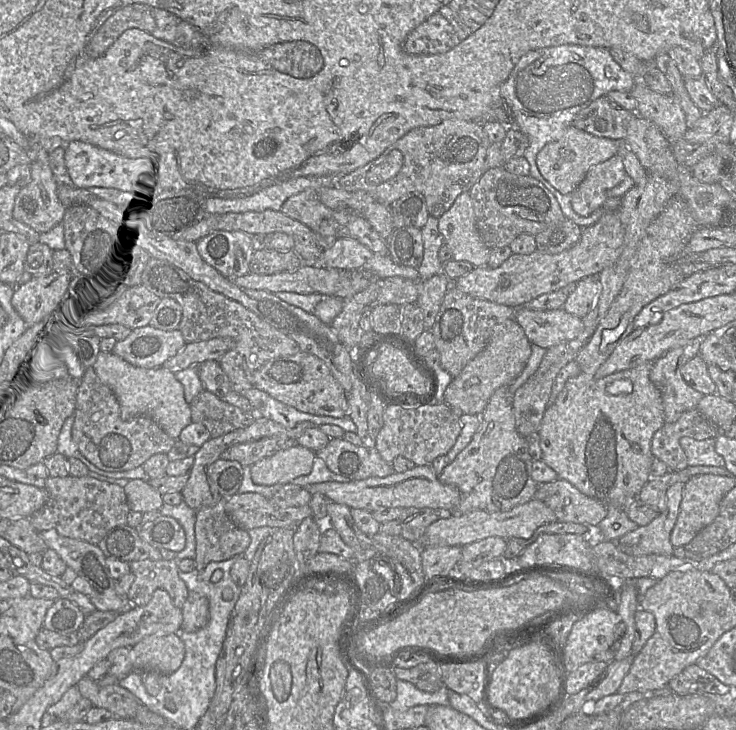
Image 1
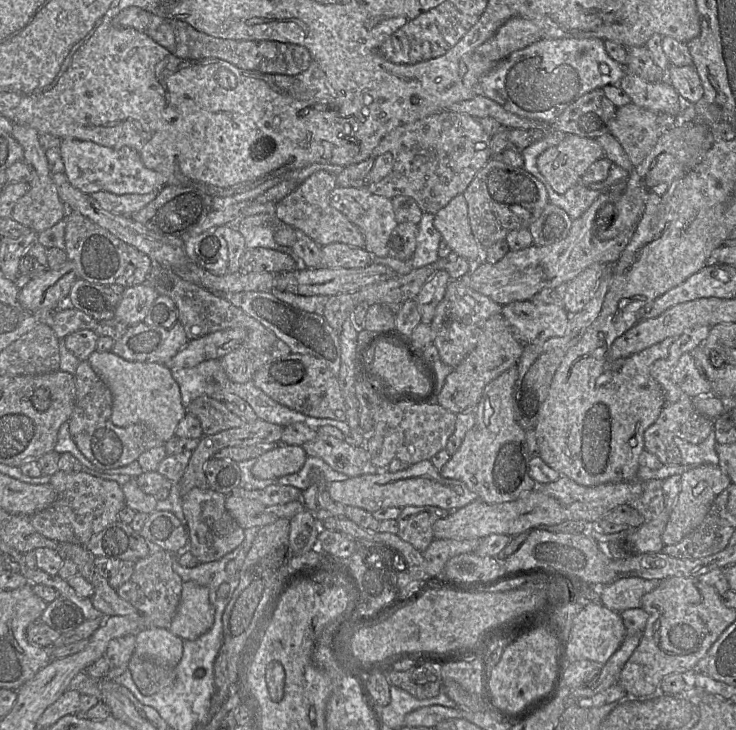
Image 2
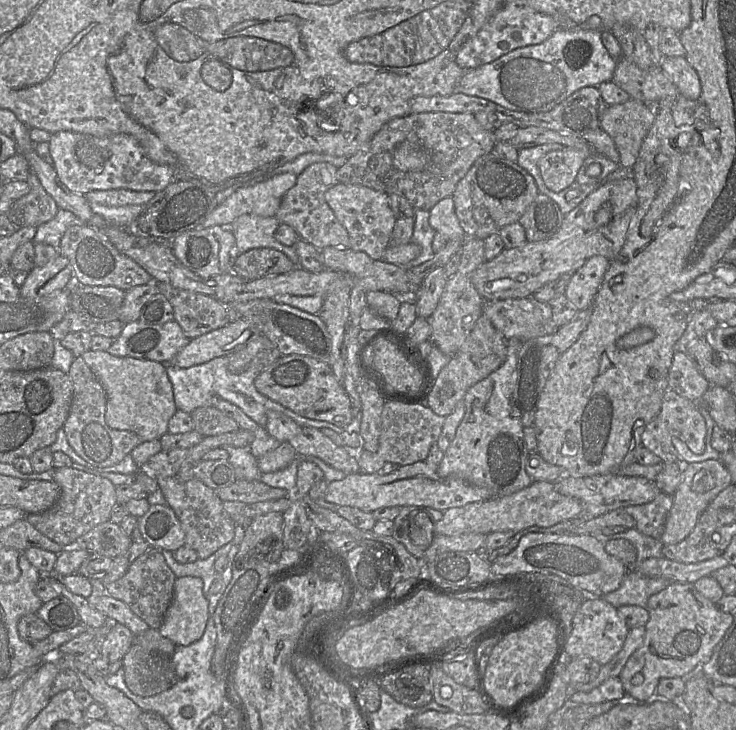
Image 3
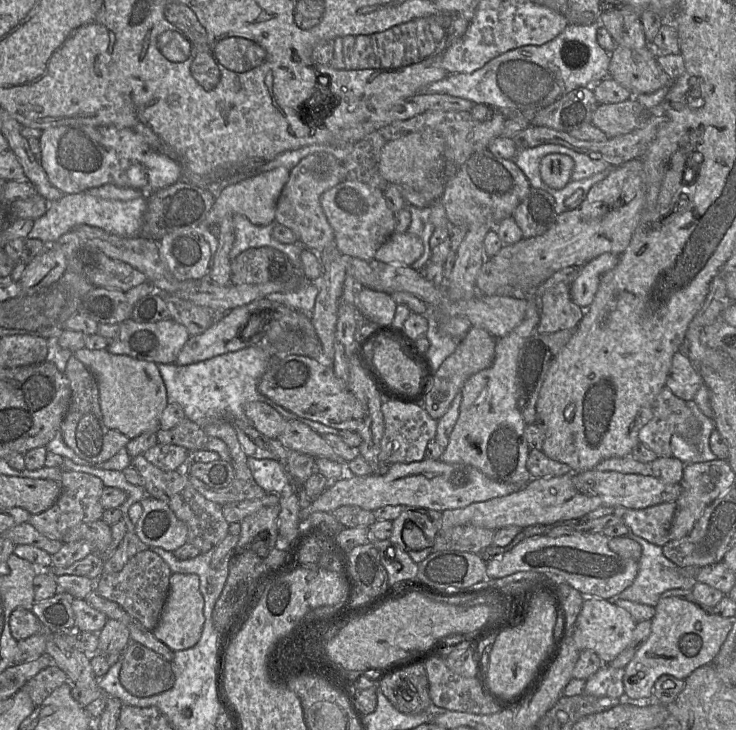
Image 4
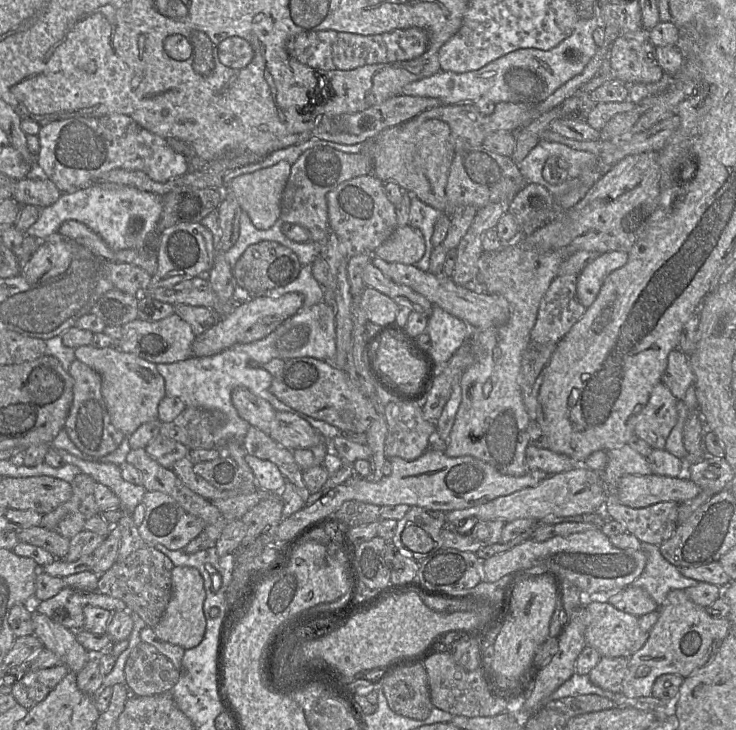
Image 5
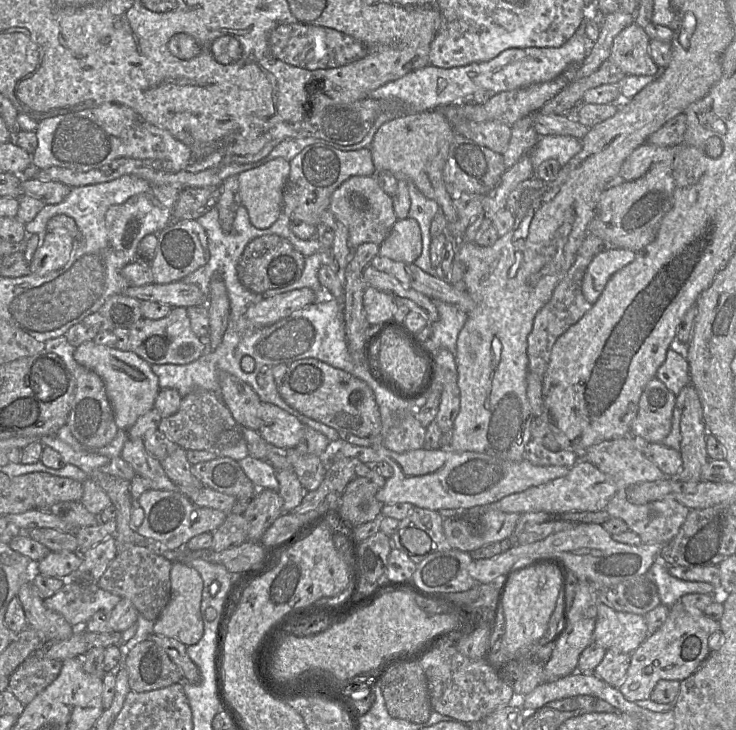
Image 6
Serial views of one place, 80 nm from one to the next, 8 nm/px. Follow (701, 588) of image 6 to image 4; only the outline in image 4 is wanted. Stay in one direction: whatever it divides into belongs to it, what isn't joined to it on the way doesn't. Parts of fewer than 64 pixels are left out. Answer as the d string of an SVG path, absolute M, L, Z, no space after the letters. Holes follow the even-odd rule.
M630 531L626 536L636 541L641 546L641 556L638 560L638 573L630 586L610 599L614 601L616 599L625 599L655 607L661 594L667 590L676 588L692 590L692 587L696 583L693 577L694 569L680 569L677 567L663 555L661 546L652 544Z

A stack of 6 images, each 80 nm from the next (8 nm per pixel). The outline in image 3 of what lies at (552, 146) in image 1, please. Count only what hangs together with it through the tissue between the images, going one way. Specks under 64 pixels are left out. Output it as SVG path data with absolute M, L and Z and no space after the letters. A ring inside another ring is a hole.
M565 147L543 155L538 161L541 177L553 192L560 192L575 182L584 160L593 152L591 147Z

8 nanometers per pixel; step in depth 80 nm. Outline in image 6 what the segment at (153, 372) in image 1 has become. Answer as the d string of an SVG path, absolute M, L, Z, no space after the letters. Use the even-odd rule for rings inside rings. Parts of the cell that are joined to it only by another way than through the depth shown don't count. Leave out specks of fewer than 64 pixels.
M91 340L75 349L74 359L79 365L97 373L103 380L118 429L127 431L138 417L154 408L160 390L158 377L153 373L150 364L134 352L98 345Z

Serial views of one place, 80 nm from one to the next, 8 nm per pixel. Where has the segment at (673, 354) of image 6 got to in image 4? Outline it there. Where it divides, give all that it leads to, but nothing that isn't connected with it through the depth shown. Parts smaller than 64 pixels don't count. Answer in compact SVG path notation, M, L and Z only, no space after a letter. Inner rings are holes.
M677 351L672 358L671 368L667 375L666 387L678 398L693 401L696 392L703 385L698 368L687 356Z

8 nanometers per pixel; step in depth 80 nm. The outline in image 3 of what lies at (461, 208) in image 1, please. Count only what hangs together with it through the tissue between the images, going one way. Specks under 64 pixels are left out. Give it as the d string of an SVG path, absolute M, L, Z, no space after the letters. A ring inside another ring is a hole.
M451 196L443 198L430 210L431 227L447 240L463 240L467 237L455 213L454 201Z

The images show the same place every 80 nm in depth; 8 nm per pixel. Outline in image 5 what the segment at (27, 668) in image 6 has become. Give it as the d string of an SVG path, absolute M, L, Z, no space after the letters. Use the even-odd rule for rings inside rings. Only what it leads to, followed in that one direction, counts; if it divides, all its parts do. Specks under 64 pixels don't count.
M60 664L30 672L13 685L11 694L18 704L29 710L44 700L68 671L64 664Z

